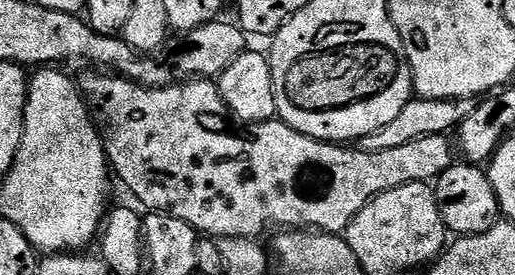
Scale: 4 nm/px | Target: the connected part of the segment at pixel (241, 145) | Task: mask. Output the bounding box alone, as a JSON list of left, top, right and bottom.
[77,69,457,240]

